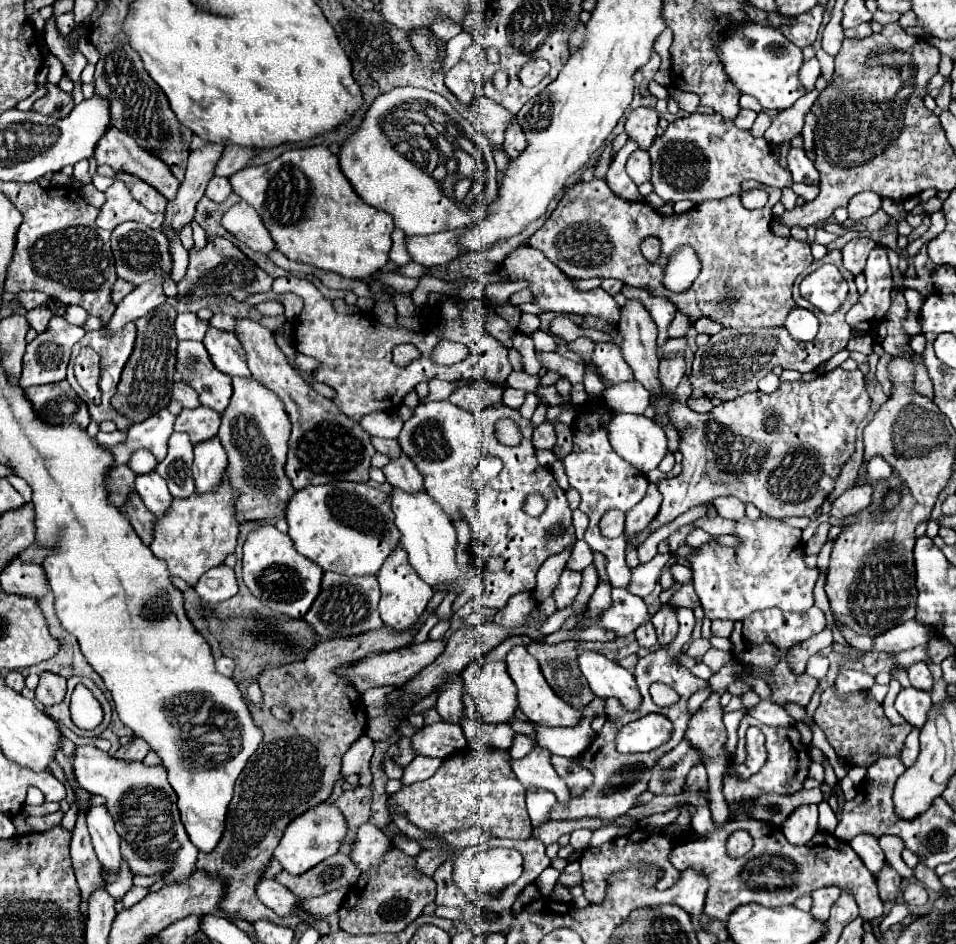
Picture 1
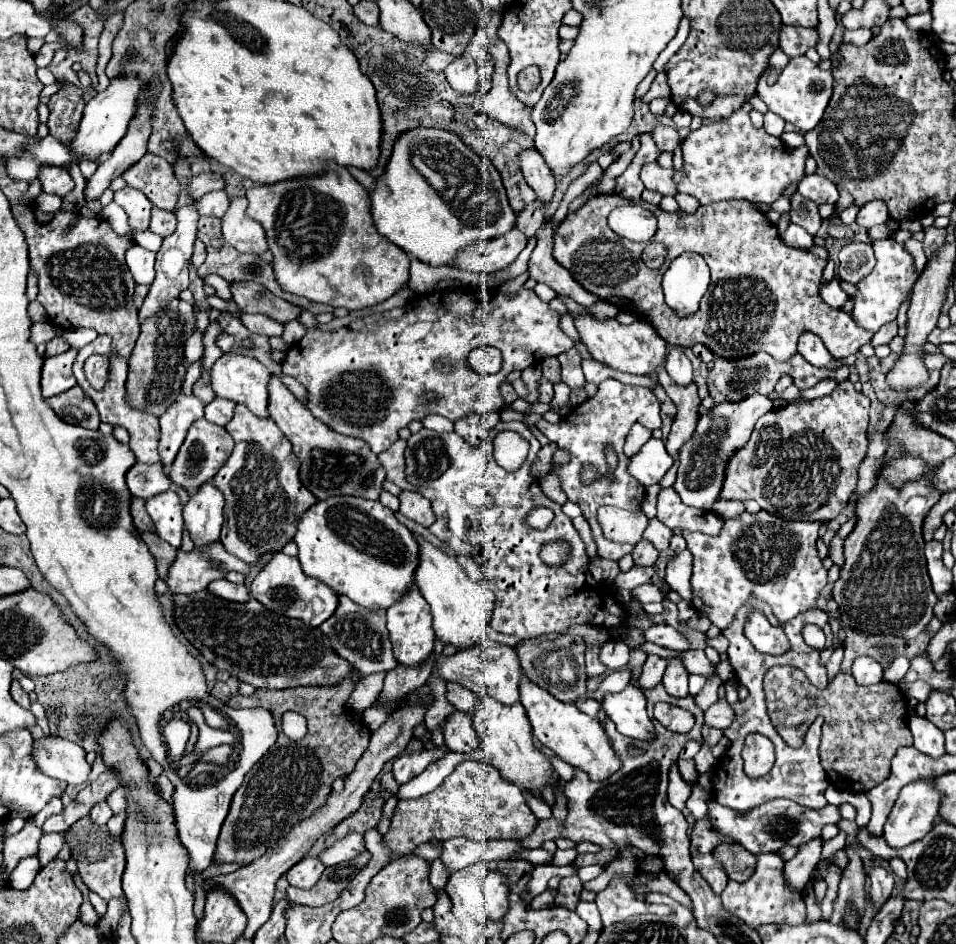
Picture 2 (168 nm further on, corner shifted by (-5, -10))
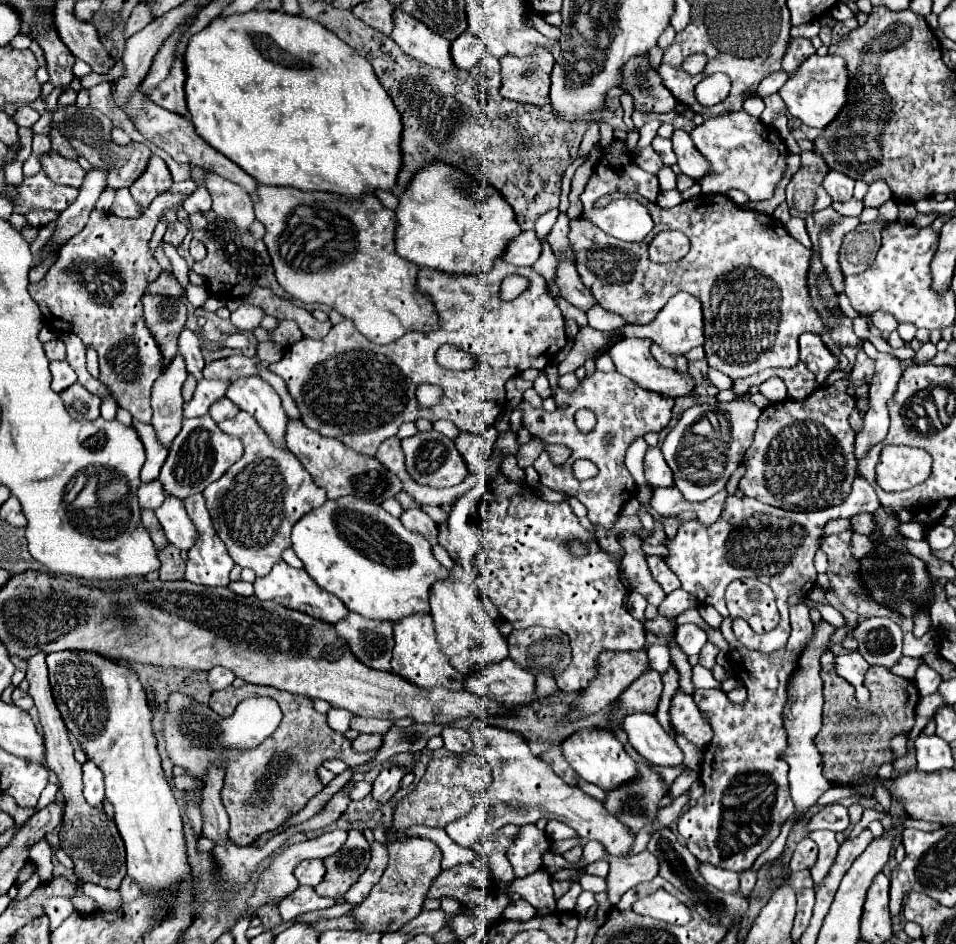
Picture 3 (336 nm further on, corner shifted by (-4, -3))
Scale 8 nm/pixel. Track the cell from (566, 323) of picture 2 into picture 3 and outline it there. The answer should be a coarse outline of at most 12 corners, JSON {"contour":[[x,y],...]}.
{"contour":[[678,292],[626,337],[650,338],[670,354],[704,344],[702,304]]}

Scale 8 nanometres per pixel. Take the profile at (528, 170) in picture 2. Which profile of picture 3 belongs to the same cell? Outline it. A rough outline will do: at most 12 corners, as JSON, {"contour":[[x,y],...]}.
{"contour":[[558,260],[556,284],[562,298],[588,312],[596,304],[576,266]]}

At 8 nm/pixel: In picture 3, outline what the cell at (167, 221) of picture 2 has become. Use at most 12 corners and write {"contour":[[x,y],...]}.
{"contour":[[174,222],[164,234],[164,242],[174,248],[182,244],[186,232],[184,224]]}

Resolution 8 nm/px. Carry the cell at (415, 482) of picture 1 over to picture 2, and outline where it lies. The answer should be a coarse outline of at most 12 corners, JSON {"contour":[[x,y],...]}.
{"contour":[[401,491],[399,511],[423,527],[435,521],[431,501],[419,491]]}

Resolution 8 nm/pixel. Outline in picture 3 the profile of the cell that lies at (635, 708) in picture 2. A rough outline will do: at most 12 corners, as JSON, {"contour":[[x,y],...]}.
{"contour":[[630,714],[624,732],[656,766],[684,766],[676,740],[652,714]]}

